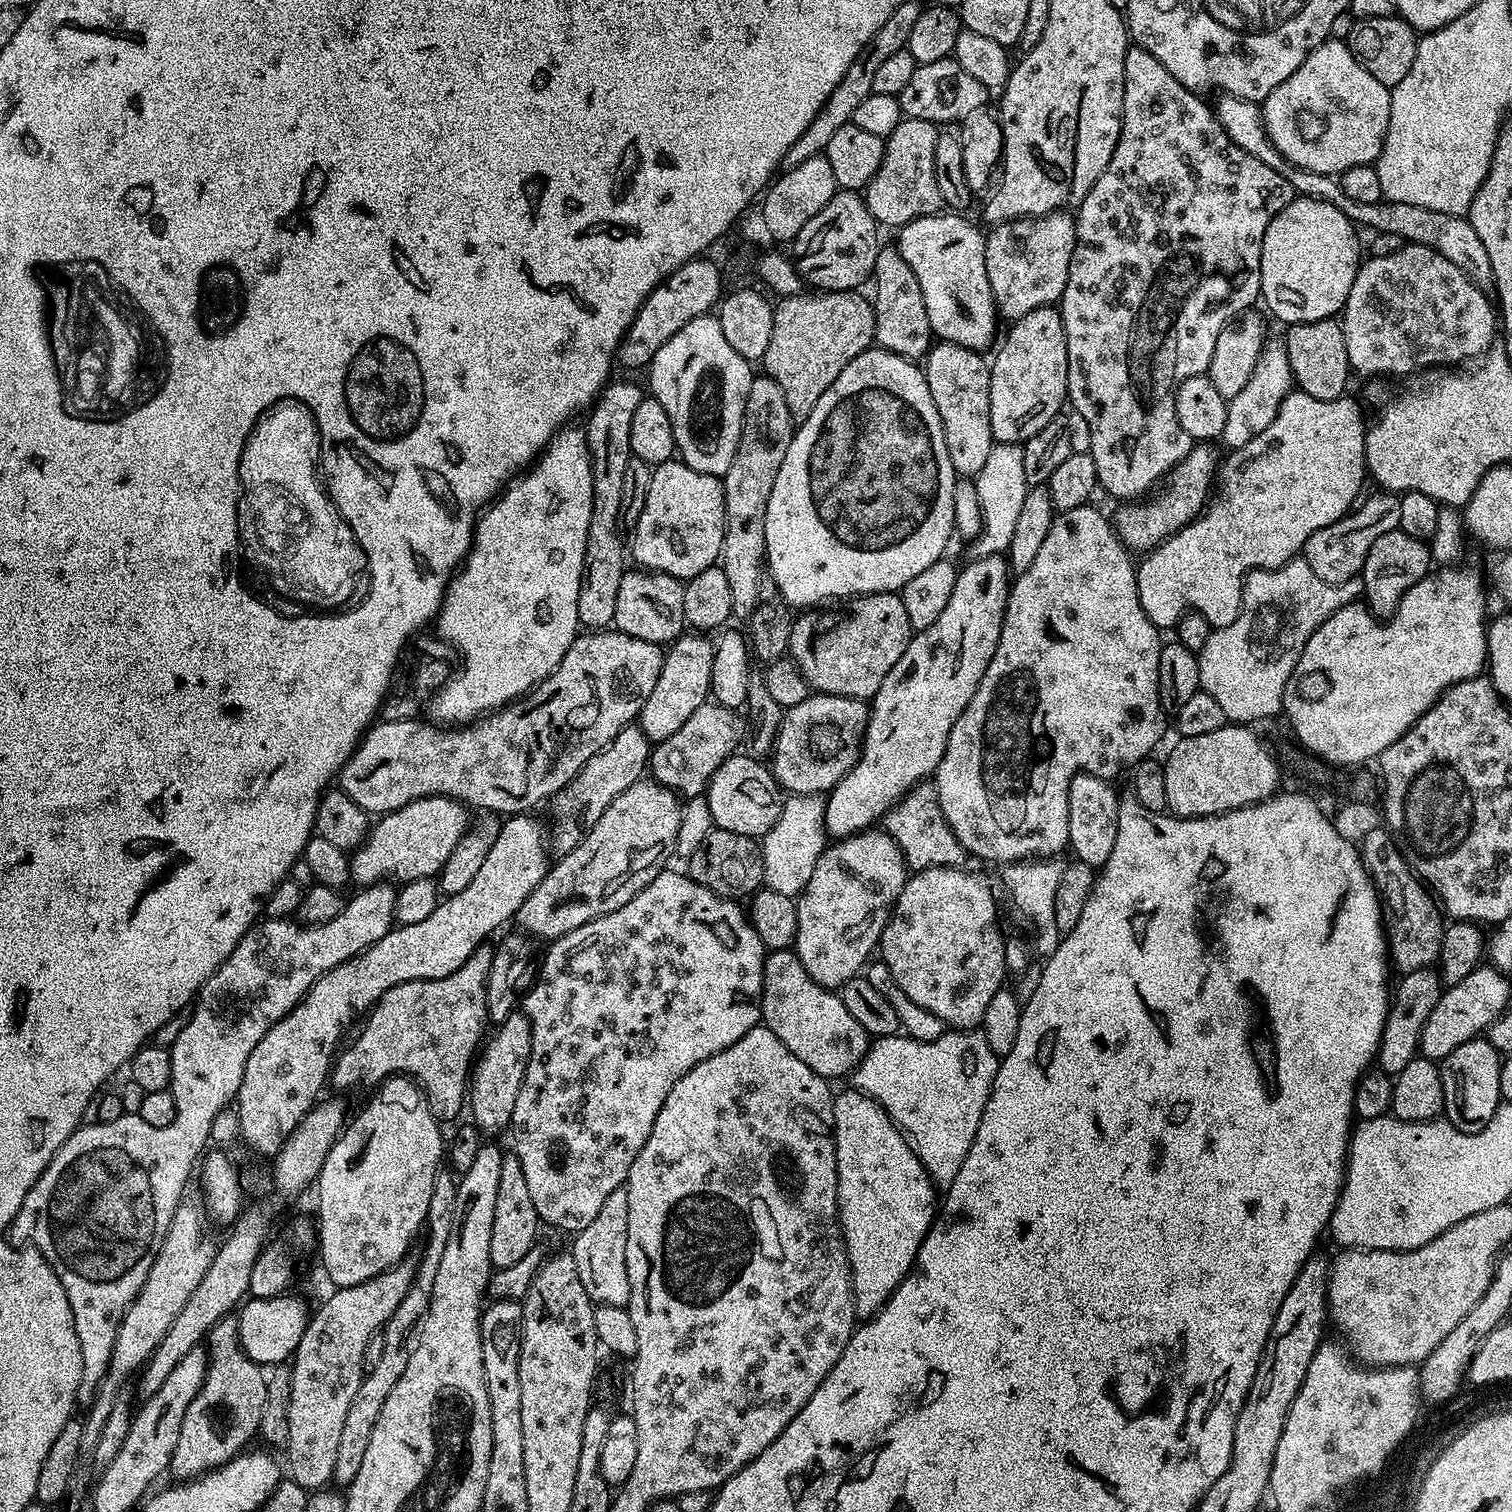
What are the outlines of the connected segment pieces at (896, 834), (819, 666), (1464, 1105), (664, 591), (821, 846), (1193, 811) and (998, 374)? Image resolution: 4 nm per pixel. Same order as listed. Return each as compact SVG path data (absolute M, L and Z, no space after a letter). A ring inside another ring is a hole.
M921 782L910 788L903 800L897 800L884 817L882 828L890 838L894 838L902 850L905 864L913 873L927 868L958 868L965 863L964 847L962 842L958 842L950 822L946 822L946 814L942 814L940 795L935 783Z
M872 592L869 596L857 596L851 601L852 612L848 608L832 608L829 612L820 612L824 610L804 610L793 619L792 629L790 630L790 646L788 647L788 656L800 667L804 673L809 689L815 690L817 693L826 696L849 696L855 700L867 701L876 695L876 692L882 686L882 682L886 678L886 674L890 674L890 670L894 666L894 662L898 662L898 658L902 658L902 654L906 650L906 646L912 640L914 629L910 626L910 618L906 618L906 606L902 602L899 594L894 592Z
M1486 1038L1481 1039L1479 1044L1480 1052L1468 1052L1472 1050L1453 1052L1450 1057L1452 1072L1443 1073L1446 1119L1459 1132L1481 1132L1490 1122L1490 1118L1494 1118L1496 1109L1502 1103L1500 1099L1502 1053Z
M651 570L625 571L622 582L618 586L618 606L614 606L612 624L615 631L625 632L634 638L642 638L646 642L654 642L661 646L671 645L673 640L679 640L685 631L686 623L683 614L683 594L685 585L674 576L667 576L664 572Z
M789 795L783 801L778 822L762 838L764 854L764 884L770 890L778 890L778 894L796 898L804 891L806 882L810 882L810 874L814 874L814 866L826 847L824 831L823 795L798 796Z
M1231 722L1210 734L1194 734L1177 739L1177 744L1163 761L1166 774L1167 811L1173 816L1217 816L1235 808L1245 808L1277 795L1280 784L1280 764L1276 756L1264 745L1264 740L1251 727Z
M1056 306L1046 308L1035 308L1030 310L1030 314L1026 314L1022 318L1011 321L1008 337L1004 341L999 341L998 347L995 349L996 357L991 357L990 367L990 426L992 427L992 439L998 444L1018 444L1023 445L1024 441L1034 438L1034 434L1038 434L1038 430L1042 430L1042 426L1046 426L1051 420L1057 419L1061 415L1060 407L1065 407L1068 399L1068 351L1066 350L1066 330L1062 326L1062 318L1060 317L1060 309Z

